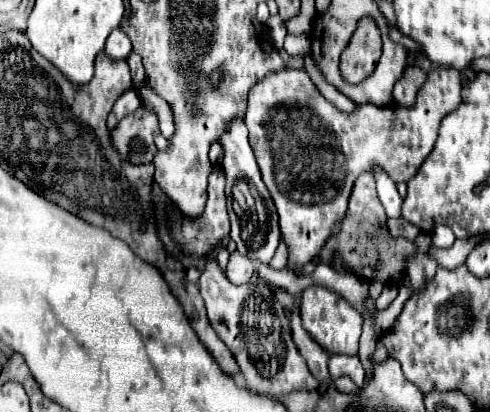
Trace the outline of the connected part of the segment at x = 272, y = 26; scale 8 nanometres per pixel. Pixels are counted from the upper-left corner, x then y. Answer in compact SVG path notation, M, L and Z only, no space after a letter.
M271 16L267 20L267 28L271 32L271 38L273 38L273 44L277 50L283 48L283 40L287 36L287 28L285 28L285 22L279 18L279 16Z

